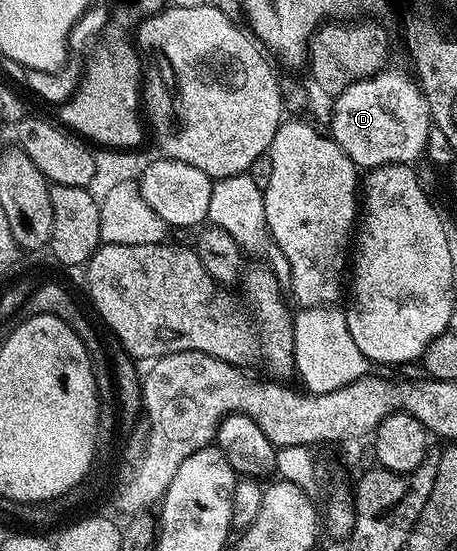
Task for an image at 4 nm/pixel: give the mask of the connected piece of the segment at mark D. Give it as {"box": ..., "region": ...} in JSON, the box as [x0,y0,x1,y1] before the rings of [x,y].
{"box":[330,68,432,168],"region":[[[387,68],[371,78],[361,78],[344,88],[333,99],[334,115],[330,118],[333,140],[359,168],[414,164],[426,153],[428,132],[432,125],[430,109],[422,88],[402,70]]]}

